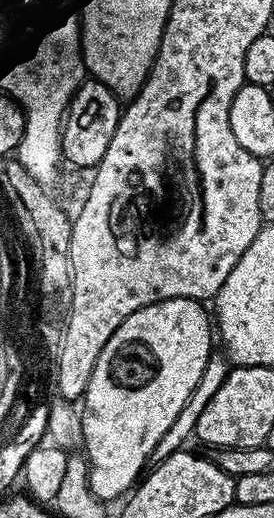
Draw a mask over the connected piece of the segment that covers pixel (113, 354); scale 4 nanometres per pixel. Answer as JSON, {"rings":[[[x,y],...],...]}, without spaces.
{"rings":[[[190,298],[154,302],[130,314],[130,318],[114,330],[102,354],[98,354],[98,362],[82,397],[82,415],[85,434],[83,451],[89,463],[88,488],[100,500],[119,501],[141,479],[144,466],[149,465],[154,454],[154,446],[158,446],[162,434],[170,430],[174,418],[178,418],[178,410],[186,406],[186,398],[190,398],[194,386],[198,386],[198,378],[202,378],[202,370],[206,370],[208,355],[214,351],[214,328],[204,308],[201,301]]]}

